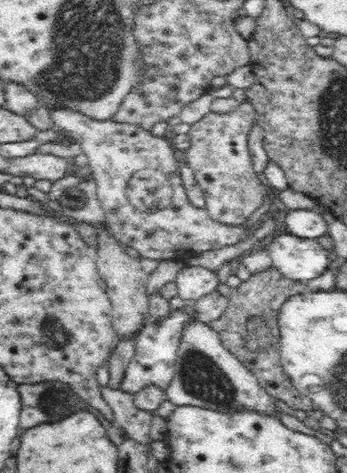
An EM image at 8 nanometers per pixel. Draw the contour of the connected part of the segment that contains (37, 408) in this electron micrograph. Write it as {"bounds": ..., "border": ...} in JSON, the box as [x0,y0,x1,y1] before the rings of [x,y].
{"bounds":[18,386,89,428],"border":[[[19,386],[18,394],[21,400],[21,413],[19,418],[20,428],[34,428],[42,422],[54,422],[66,415],[74,414],[78,410],[84,410],[89,404],[80,401],[73,390],[60,390],[60,386]]]}

